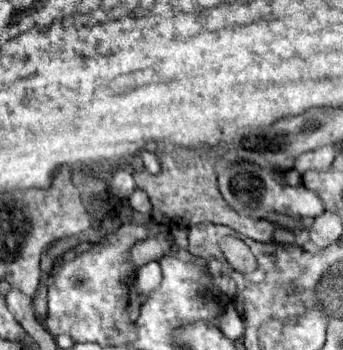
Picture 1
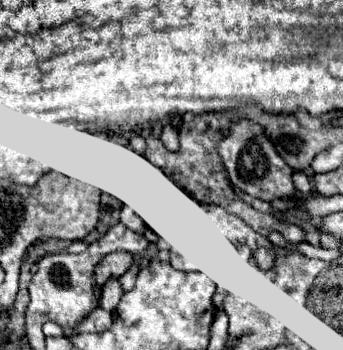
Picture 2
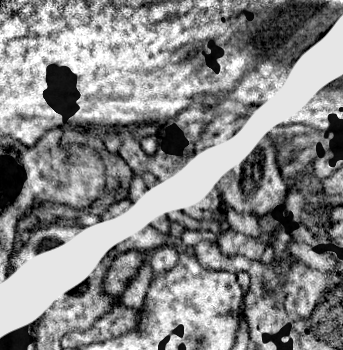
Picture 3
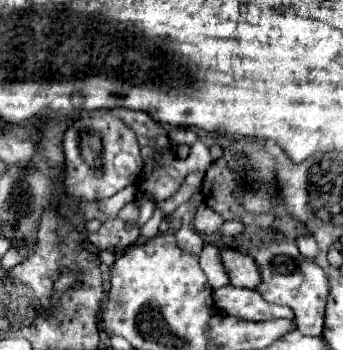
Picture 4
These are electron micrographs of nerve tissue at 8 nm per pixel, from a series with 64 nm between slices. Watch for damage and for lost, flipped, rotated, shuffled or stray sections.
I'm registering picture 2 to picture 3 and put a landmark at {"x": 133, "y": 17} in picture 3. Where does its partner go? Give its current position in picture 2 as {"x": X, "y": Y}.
{"x": 155, "y": 4}

